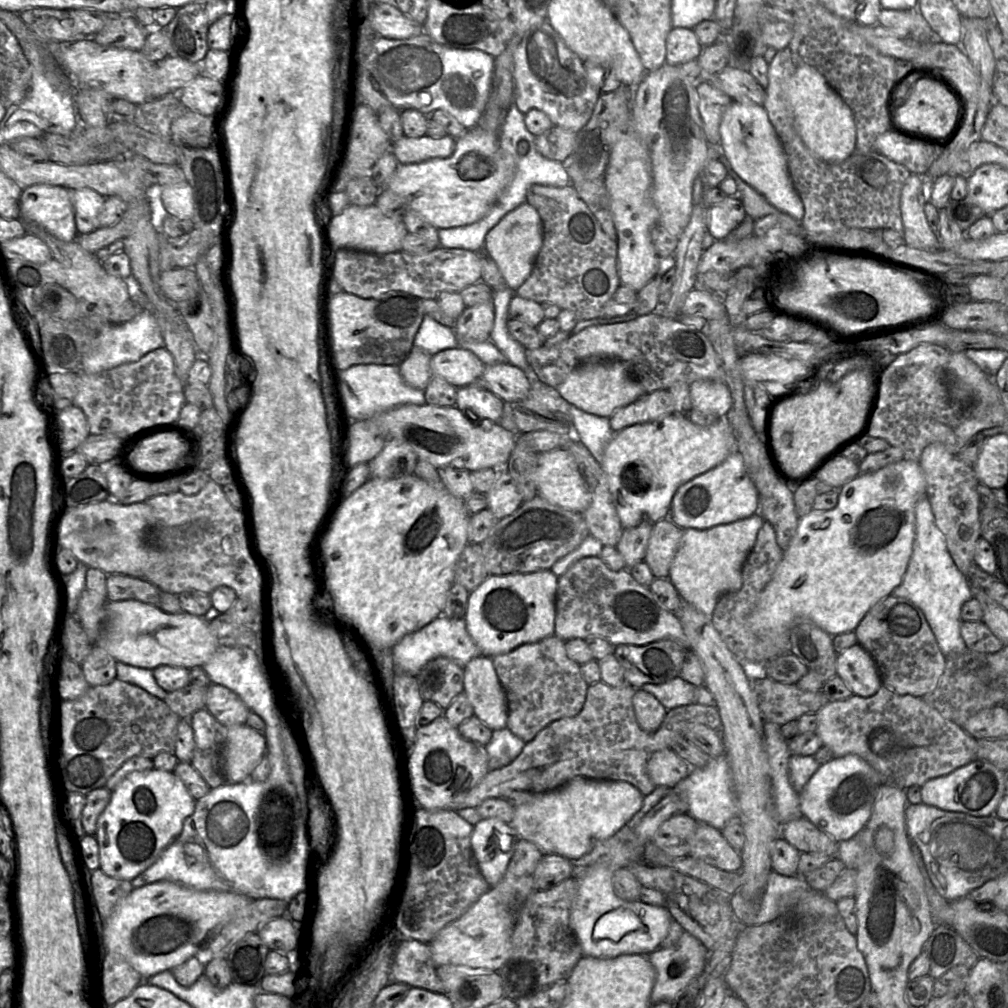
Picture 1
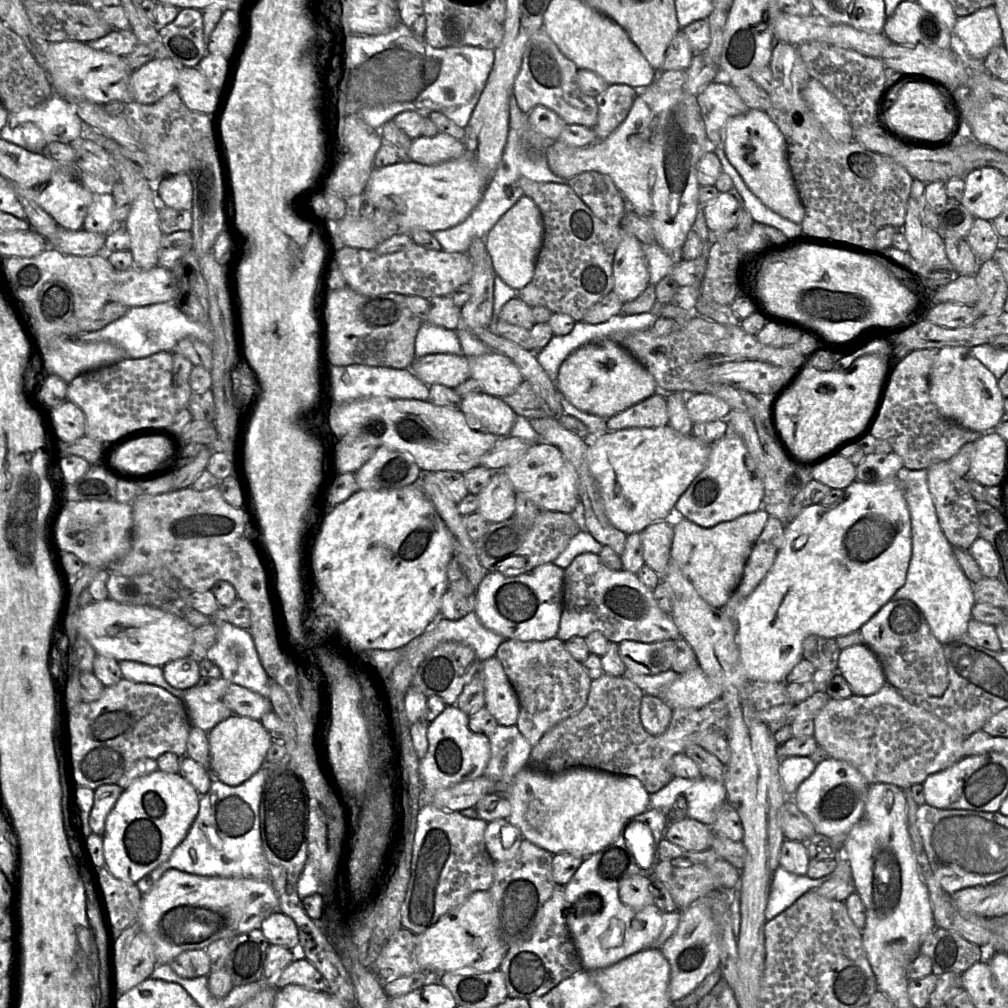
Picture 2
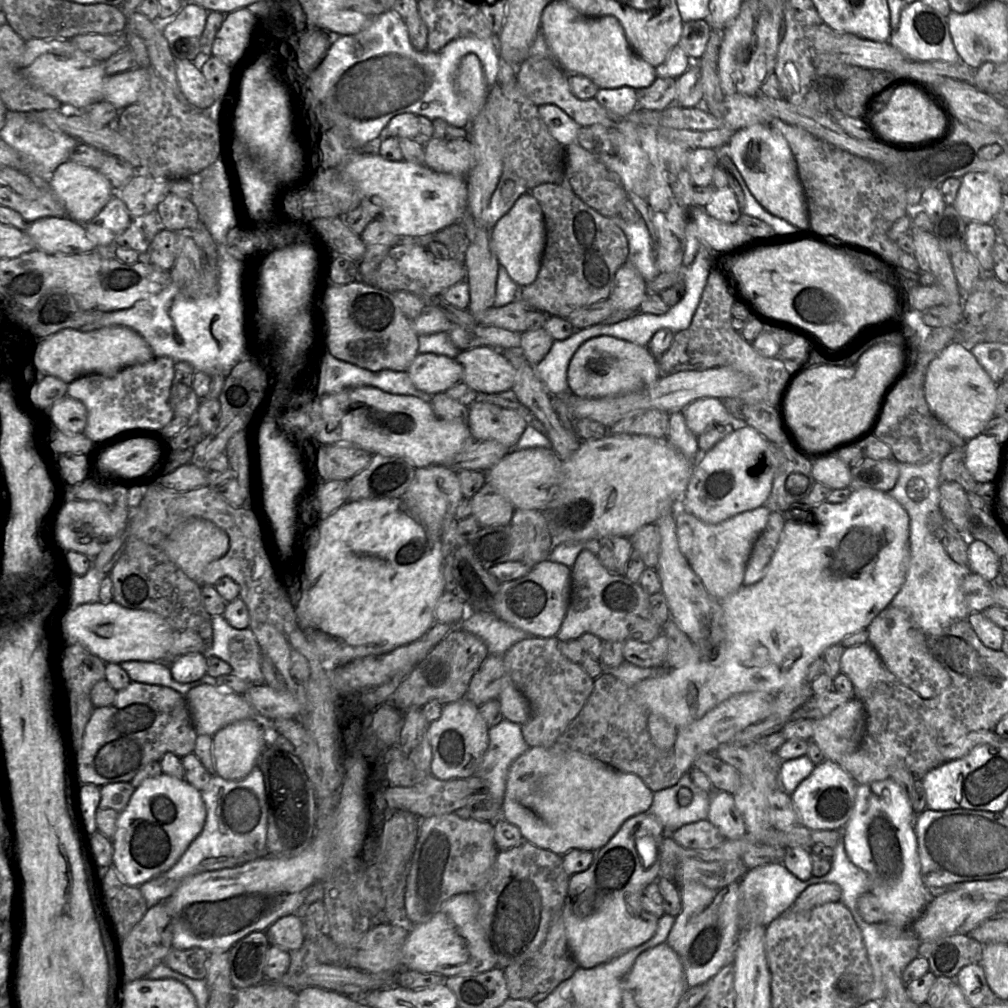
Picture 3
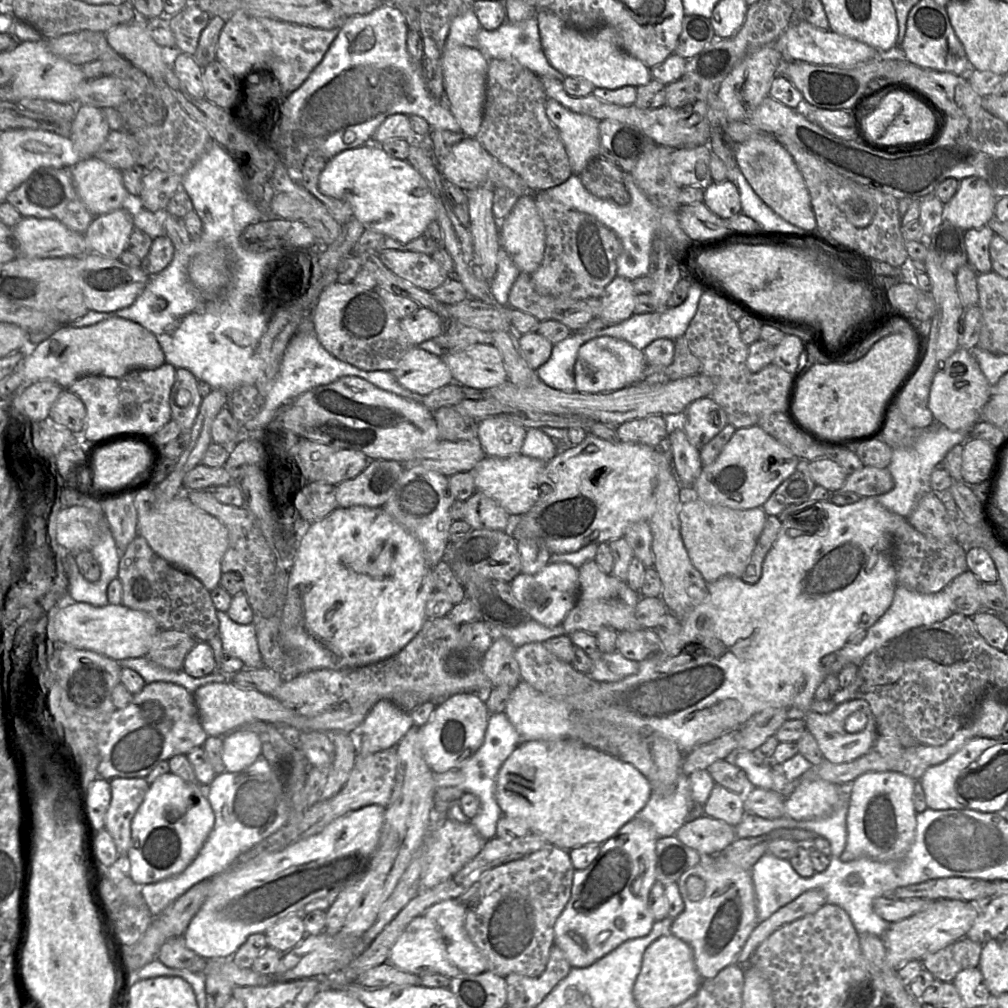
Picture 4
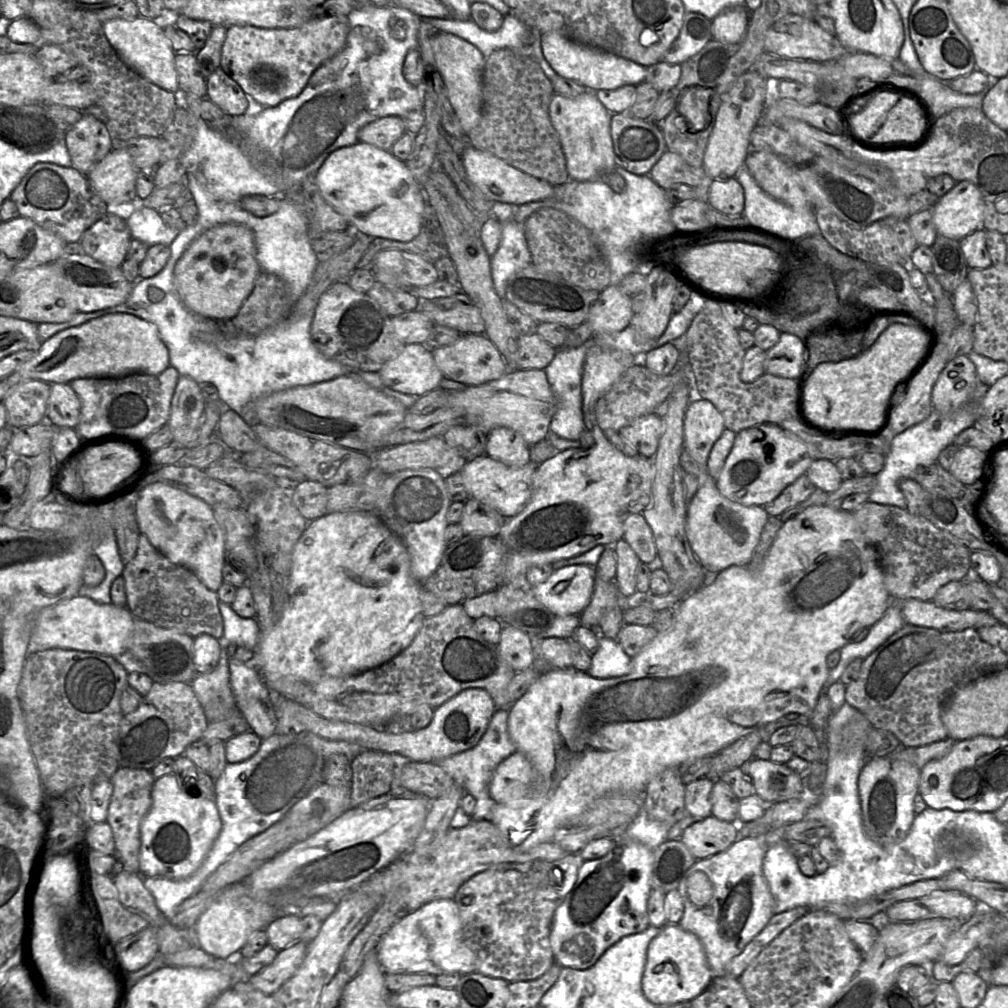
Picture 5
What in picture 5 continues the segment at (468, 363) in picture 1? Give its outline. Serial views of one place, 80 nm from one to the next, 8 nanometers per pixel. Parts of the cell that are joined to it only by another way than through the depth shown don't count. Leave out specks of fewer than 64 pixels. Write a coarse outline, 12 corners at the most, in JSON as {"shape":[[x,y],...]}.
{"shape":[[425,344],[405,345],[378,371],[387,387],[422,396],[444,375]]}

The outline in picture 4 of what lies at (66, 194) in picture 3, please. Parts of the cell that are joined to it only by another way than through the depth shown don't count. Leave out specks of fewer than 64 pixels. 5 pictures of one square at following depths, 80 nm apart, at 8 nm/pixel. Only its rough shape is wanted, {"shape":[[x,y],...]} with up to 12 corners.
{"shape":[[89,157],[69,171],[95,217],[130,209],[121,170]]}

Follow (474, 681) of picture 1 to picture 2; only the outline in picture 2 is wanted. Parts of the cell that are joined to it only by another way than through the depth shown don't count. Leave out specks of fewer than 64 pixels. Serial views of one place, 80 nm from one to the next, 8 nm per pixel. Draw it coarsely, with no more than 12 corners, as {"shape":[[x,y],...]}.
{"shape":[[498,658],[481,661],[485,707],[515,725],[519,699]]}

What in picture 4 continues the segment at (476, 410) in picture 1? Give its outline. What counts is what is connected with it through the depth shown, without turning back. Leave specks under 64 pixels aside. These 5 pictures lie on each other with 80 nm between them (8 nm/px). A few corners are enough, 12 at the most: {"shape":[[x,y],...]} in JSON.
{"shape":[[478,421],[489,457],[521,453],[527,429],[513,421]]}

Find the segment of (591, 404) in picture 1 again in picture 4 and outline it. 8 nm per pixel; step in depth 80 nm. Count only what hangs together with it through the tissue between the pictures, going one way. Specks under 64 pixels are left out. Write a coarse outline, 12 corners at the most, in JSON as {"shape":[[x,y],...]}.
{"shape":[[608,336],[583,344],[575,391],[597,394],[639,382],[644,352]]}

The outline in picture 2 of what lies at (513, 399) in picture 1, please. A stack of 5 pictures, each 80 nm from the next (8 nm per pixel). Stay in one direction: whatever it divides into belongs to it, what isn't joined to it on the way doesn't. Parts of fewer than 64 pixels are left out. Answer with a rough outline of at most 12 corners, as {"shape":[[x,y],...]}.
{"shape":[[506,356],[469,357],[470,378],[503,398],[523,381]]}

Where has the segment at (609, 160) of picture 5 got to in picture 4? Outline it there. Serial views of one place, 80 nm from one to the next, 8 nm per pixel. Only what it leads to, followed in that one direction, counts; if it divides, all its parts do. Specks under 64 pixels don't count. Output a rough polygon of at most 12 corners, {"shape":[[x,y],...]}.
{"shape":[[554,99],[545,110],[579,175],[601,156],[600,121]]}

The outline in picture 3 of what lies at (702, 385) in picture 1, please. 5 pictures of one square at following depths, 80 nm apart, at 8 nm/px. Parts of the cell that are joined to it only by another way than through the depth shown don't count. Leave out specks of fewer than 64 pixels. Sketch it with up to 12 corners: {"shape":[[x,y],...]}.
{"shape":[[720,399],[693,401],[683,410],[697,437],[721,424],[744,423]]}

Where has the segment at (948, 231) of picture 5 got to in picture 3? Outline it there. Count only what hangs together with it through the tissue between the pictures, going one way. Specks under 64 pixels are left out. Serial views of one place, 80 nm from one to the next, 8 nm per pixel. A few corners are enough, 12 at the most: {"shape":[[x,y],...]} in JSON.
{"shape":[[961,178],[954,208],[969,223],[992,223],[1002,203],[997,179]]}

